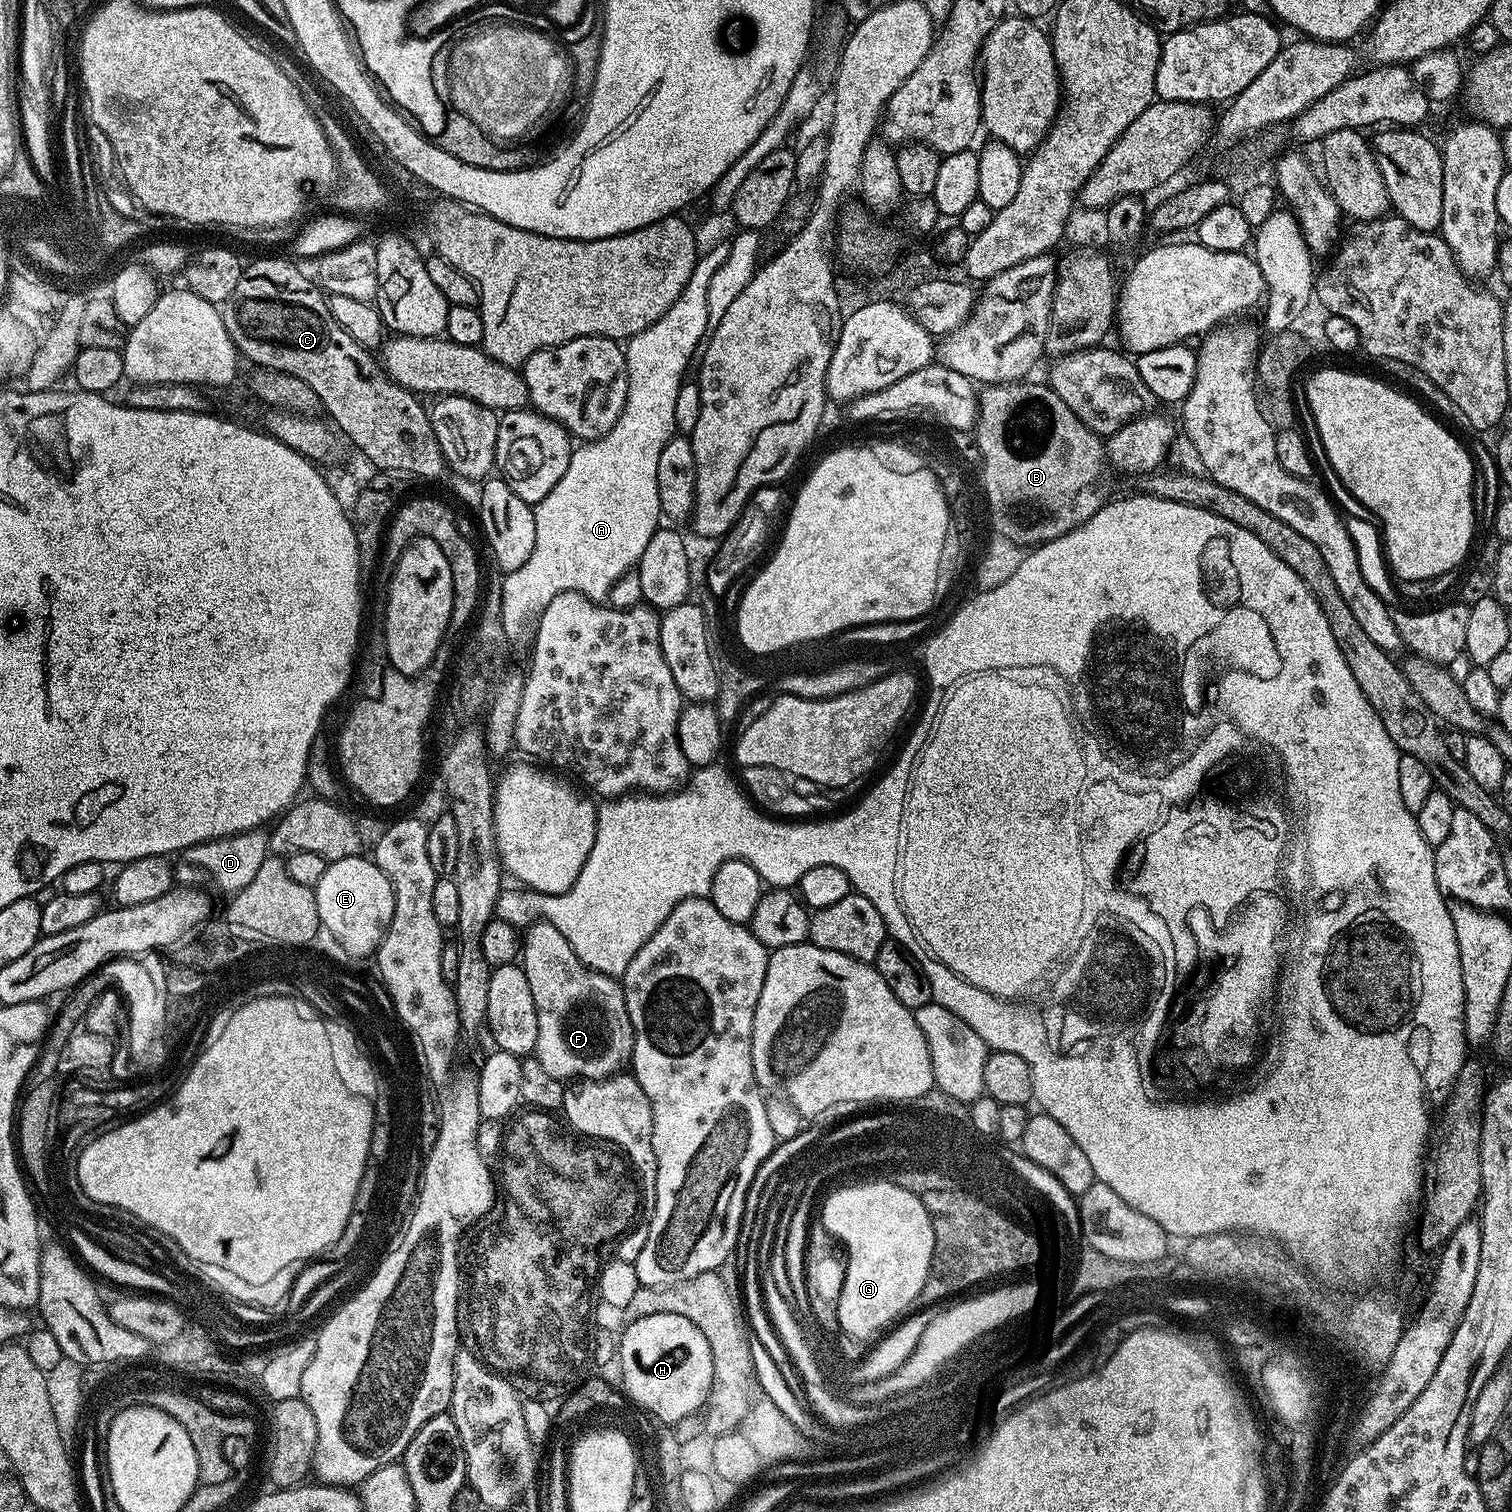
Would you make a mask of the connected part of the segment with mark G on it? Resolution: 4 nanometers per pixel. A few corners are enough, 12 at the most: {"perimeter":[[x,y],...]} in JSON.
{"perimeter":[[877,1178],[818,1217],[848,1251],[839,1331],[879,1337],[919,1301],[931,1214]]}

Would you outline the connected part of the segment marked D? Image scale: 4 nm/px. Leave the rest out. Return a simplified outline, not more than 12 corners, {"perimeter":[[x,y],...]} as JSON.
{"perimeter":[[239,832],[179,853],[184,886],[235,894],[270,854],[269,833]]}

